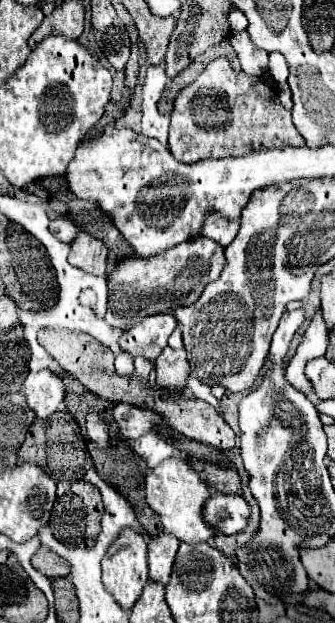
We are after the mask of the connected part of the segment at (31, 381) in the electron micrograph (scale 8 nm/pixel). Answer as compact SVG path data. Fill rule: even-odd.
M47 368L47 372L31 372L23 382L23 394L27 406L35 412L37 418L45 420L53 412L65 410L65 386L63 380ZM51 380L51 384L47 384Z

